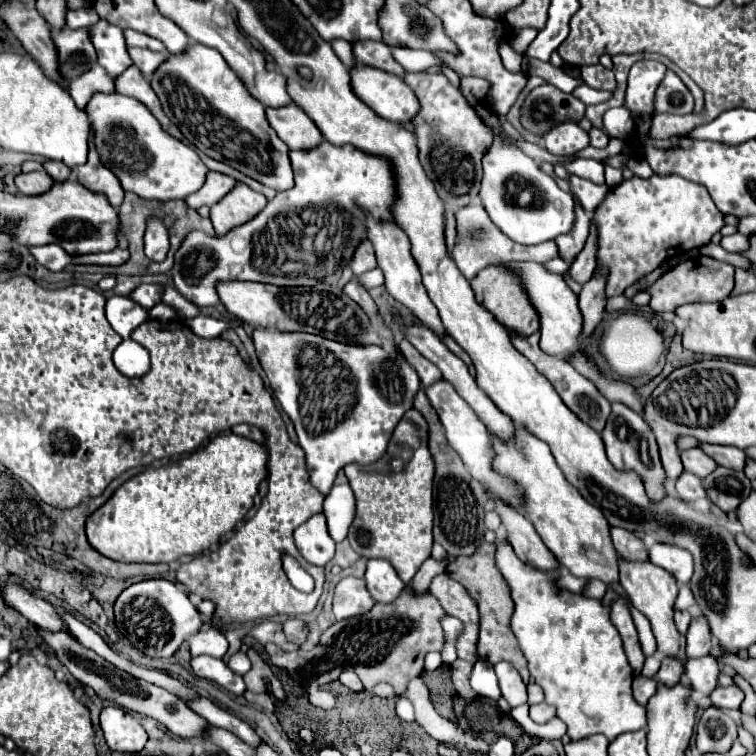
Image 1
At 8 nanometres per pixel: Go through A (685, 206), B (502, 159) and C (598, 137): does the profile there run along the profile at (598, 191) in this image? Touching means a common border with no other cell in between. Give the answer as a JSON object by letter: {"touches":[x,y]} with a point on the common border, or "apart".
{"A":{"touches":[601,202]},"B":{"touches":[573,196]},"C":"apart"}

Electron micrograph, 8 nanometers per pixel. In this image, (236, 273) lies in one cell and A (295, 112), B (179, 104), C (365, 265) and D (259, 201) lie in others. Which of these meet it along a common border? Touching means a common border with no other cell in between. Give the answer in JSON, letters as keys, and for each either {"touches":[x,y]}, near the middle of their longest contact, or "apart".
{"A":{"touches":[309,148]},"B":{"touches":[292,172]},"C":{"touches":[354,250]},"D":{"touches":[243,222]}}

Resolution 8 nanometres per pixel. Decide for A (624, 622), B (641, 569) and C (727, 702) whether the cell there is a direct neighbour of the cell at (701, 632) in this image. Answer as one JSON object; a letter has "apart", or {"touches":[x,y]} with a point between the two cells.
{"A":"apart","B":{"touches":[685,645]},"C":"apart"}

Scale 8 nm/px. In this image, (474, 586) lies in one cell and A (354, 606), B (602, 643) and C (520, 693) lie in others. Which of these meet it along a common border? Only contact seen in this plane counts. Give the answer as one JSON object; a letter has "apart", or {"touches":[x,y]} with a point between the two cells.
{"A":"apart","B":{"touches":[513,612]},"C":{"touches":[514,666]}}

